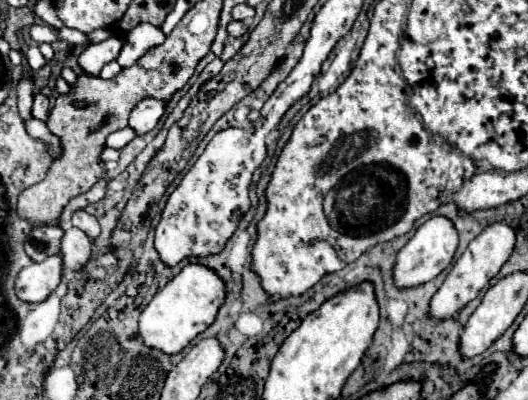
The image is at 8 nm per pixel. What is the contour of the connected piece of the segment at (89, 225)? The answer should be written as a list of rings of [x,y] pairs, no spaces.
[[[84,210],[74,212],[74,216],[72,216],[72,224],[74,224],[76,228],[84,230],[84,232],[88,234],[90,240],[94,240],[94,238],[100,234],[100,224],[98,224],[98,220],[96,220],[92,214],[84,212]]]

